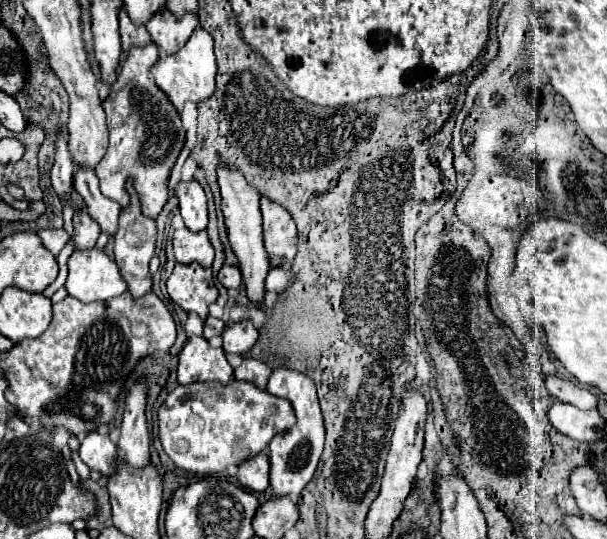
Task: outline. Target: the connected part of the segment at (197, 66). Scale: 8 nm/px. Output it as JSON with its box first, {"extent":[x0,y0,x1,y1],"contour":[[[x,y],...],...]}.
{"extent":[153,28,217,114],"contour":[[[203,28],[193,32],[193,36],[181,48],[181,52],[177,52],[173,56],[163,56],[163,58],[159,58],[157,66],[153,66],[155,84],[167,94],[169,102],[175,106],[175,110],[179,114],[181,114],[185,102],[199,104],[199,102],[213,96],[213,92],[215,92],[215,74],[217,74],[217,64],[215,64],[215,54],[213,54],[213,38]]]}

